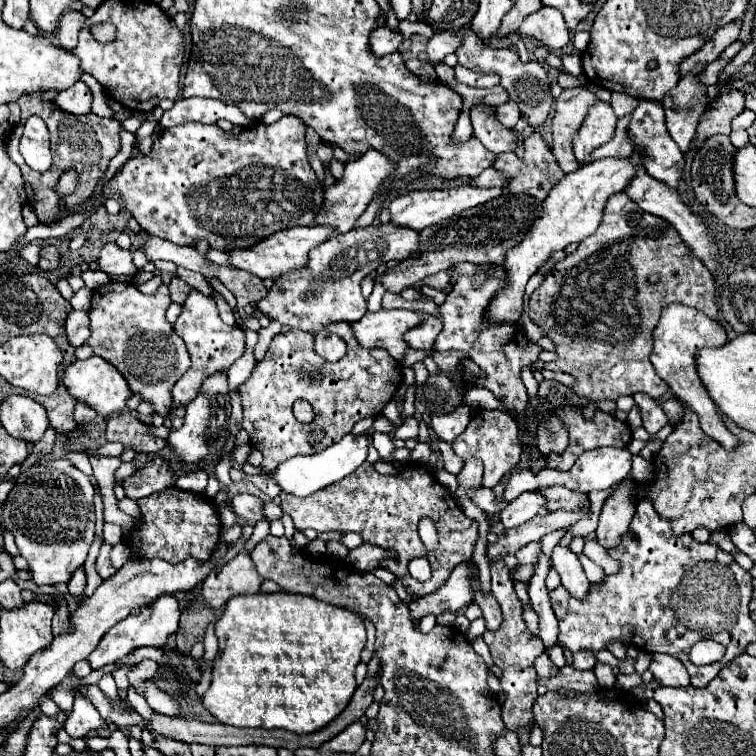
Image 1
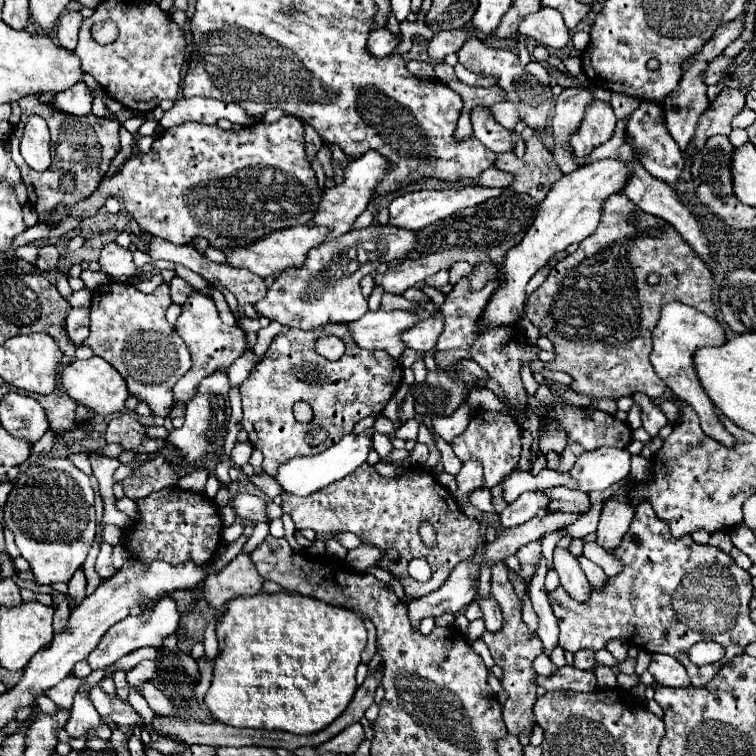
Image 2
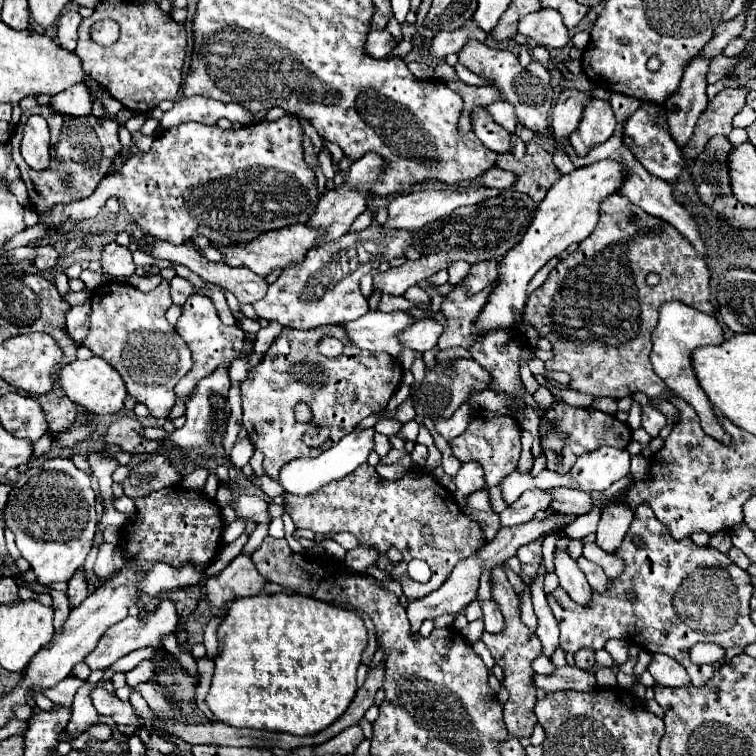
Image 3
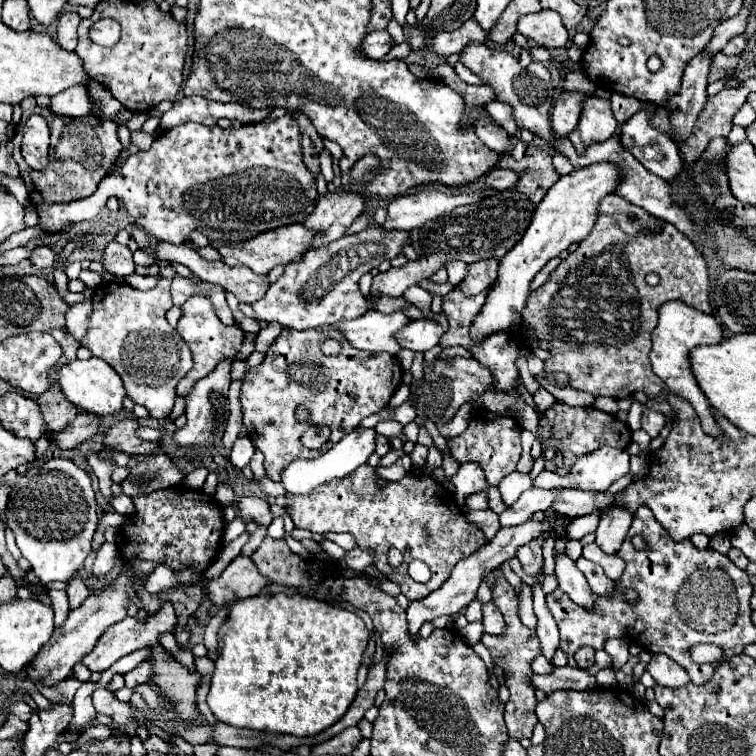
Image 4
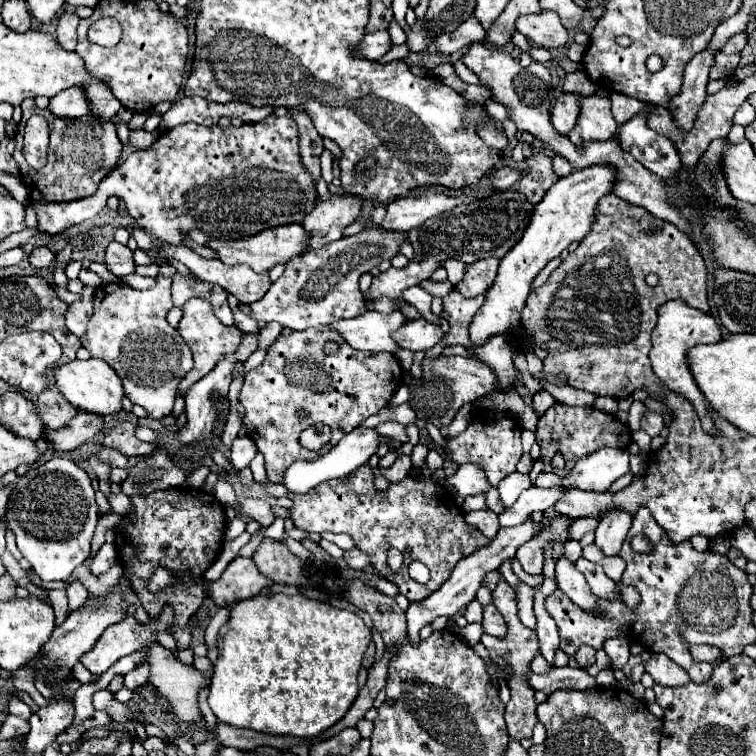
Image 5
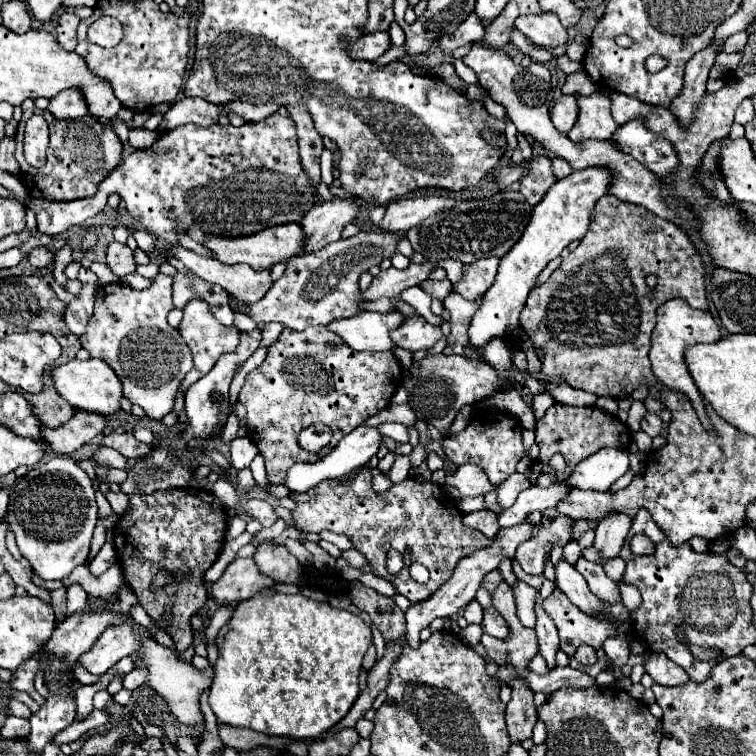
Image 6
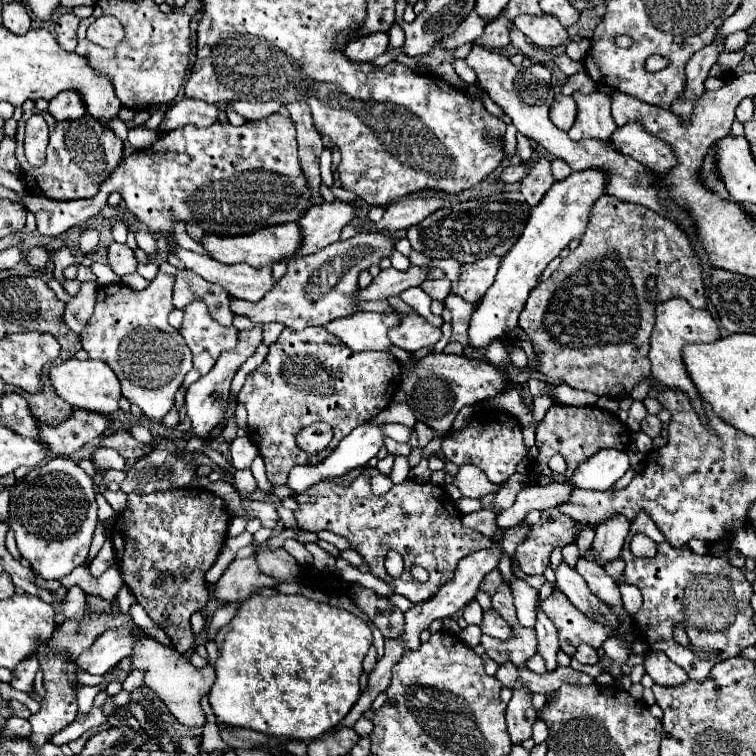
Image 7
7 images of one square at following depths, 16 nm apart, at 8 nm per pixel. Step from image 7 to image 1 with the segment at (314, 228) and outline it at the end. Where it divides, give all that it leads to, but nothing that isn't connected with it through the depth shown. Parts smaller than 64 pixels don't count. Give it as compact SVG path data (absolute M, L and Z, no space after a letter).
M366 152L362 158L348 162L348 166L344 168L342 180L338 184L326 188L324 204L322 204L320 214L316 216L316 224L332 226L334 234L330 238L350 232L354 228L354 222L358 220L358 216L372 202L374 194L378 192L378 186L384 182L384 176L388 176L388 172L392 172L392 168L396 168L396 164L392 164L386 156L380 156L380 152Z

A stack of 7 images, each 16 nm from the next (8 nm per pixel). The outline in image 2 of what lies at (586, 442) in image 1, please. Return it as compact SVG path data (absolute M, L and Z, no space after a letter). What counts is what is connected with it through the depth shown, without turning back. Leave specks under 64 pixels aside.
M556 404L548 410L548 416L556 416L556 420L560 420L560 424L564 424L564 432L568 432L568 448L564 448L564 452L558 456L556 452L548 452L546 460L548 460L548 468L550 470L558 470L558 472L568 472L570 466L576 462L576 458L582 452L588 450L596 450L600 446L614 446L614 448L626 448L632 442L632 430L628 428L628 424L616 420L612 414L594 410L592 414L586 414L584 408L576 408L576 406L568 406L568 404Z

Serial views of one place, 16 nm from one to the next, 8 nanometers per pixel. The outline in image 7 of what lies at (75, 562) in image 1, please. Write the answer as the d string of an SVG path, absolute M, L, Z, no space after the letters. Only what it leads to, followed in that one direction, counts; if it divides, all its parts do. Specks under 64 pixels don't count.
M52 458L50 462L44 462L30 470L24 480L20 480L10 490L10 528L16 534L16 544L20 548L20 554L30 562L32 568L38 570L38 574L46 580L58 580L66 574L70 574L76 566L82 566L86 562L90 542L94 528L98 524L96 518L96 498L94 498L94 484L90 476L72 460L68 458Z

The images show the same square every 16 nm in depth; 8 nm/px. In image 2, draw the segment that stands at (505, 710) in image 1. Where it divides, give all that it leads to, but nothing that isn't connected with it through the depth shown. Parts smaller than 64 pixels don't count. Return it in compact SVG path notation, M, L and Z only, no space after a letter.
M500 562L492 566L492 596L496 598L502 614L504 614L504 626L500 632L484 632L482 640L486 642L496 666L502 668L502 688L508 692L508 700L504 704L504 722L510 734L514 736L530 736L532 728L536 724L536 716L532 712L536 702L536 684L534 684L534 668L532 662L536 656L542 654L542 644L534 632L528 630L528 626L520 618L520 598L516 596L508 576L506 576L506 564Z

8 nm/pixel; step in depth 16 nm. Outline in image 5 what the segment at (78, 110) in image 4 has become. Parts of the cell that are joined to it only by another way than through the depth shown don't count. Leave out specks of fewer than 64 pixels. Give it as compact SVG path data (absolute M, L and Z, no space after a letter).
M68 88L50 100L48 110L56 118L80 118L88 114L88 100L84 100L80 88Z

